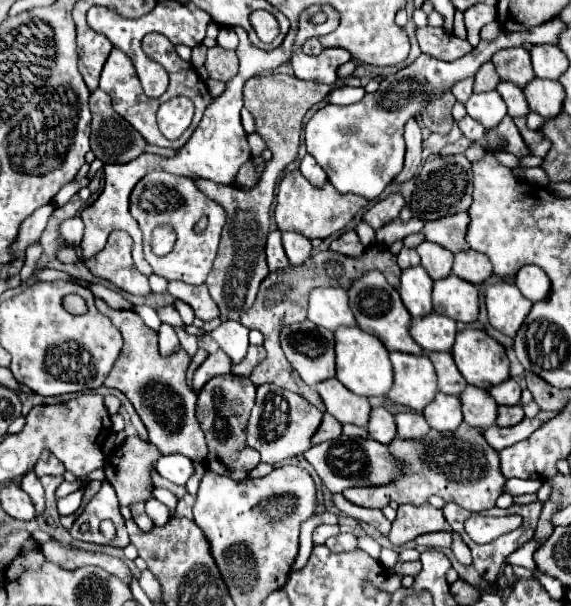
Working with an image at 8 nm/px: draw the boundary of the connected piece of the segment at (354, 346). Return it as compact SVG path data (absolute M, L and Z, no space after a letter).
M340 326L334 332L334 340L336 340L336 378L354 394L368 398L386 396L394 380L386 346L378 338L360 330L358 326Z

